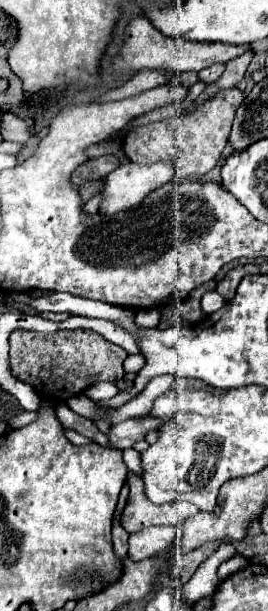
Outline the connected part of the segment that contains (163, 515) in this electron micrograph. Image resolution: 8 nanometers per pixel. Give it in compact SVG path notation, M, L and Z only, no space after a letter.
M132 472L128 478L128 484L130 484L130 496L122 512L122 528L128 534L140 532L142 528L148 528L148 526L178 526L186 518L200 512L194 504L188 504L188 502L170 502L162 506L152 504L144 494L142 478Z

